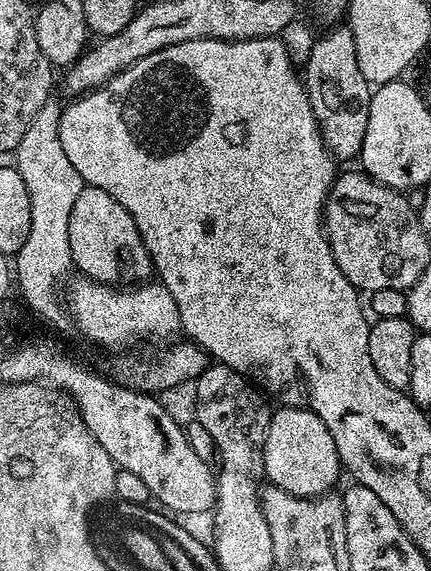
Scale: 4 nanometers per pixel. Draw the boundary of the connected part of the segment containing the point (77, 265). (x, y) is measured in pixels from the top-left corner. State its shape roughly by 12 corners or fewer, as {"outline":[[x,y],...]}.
{"outline":[[83,185],[68,216],[73,269],[94,282],[151,277],[136,220]]}

